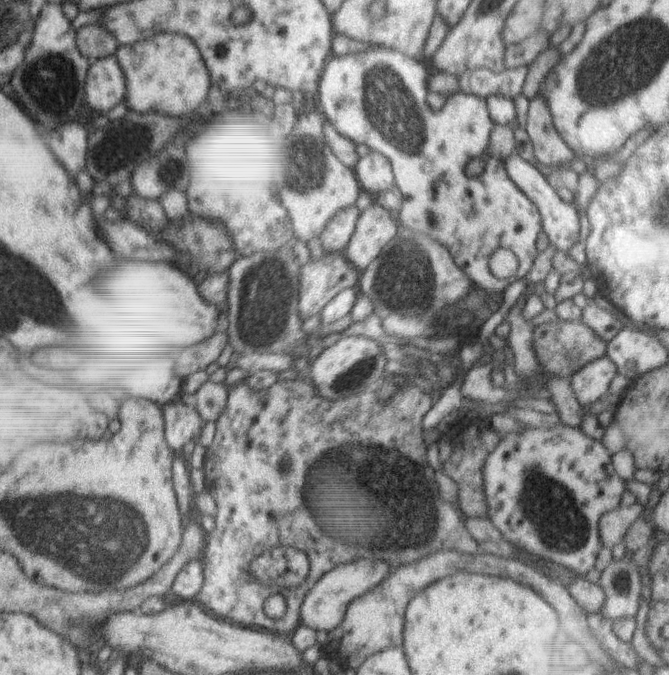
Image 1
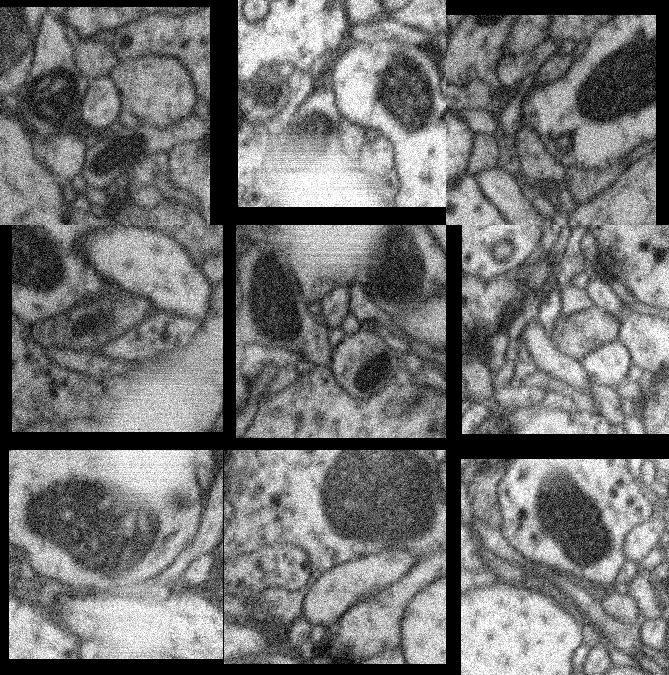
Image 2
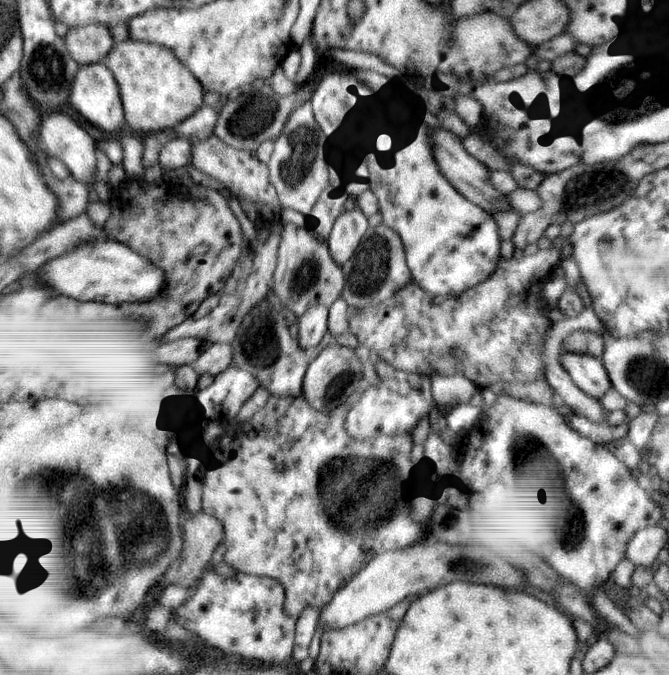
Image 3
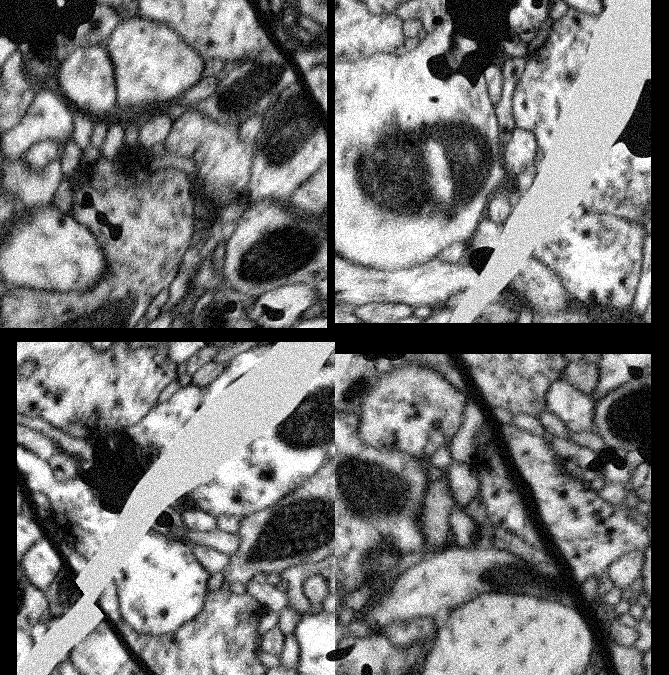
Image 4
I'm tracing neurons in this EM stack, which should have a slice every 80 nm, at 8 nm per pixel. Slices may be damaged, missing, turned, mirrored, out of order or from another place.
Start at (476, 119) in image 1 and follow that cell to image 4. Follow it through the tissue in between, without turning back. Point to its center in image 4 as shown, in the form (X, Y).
(161, 583)

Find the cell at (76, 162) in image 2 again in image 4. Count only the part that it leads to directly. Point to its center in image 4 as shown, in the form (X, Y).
(48, 118)

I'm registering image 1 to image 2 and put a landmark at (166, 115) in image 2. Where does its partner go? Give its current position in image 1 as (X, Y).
(173, 100)

